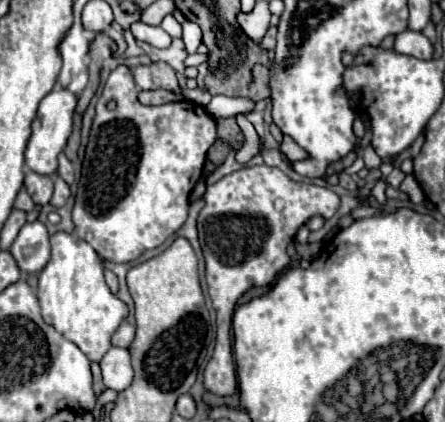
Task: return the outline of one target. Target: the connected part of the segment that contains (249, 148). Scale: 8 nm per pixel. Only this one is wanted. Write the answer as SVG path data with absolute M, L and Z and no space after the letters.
M237 115L235 119L237 119L237 125L241 127L241 131L243 131L243 135L245 135L245 143L243 143L243 147L237 151L235 159L237 159L237 163L247 163L253 155L259 153L259 137L257 137L253 125L245 119L245 115Z

